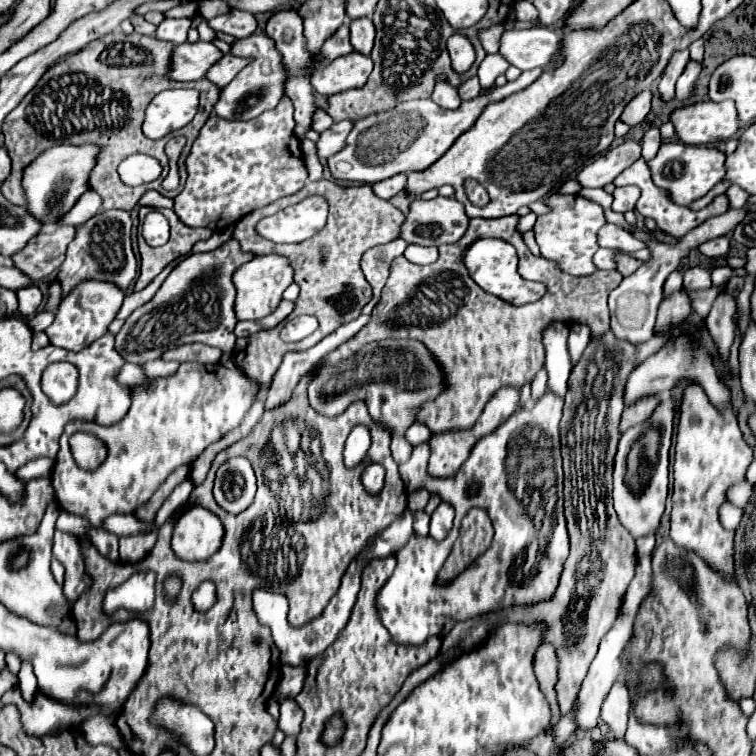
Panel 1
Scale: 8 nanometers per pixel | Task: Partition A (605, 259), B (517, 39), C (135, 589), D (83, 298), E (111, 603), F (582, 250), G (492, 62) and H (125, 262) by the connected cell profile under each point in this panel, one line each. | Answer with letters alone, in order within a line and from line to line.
A
B
C E
D
F
G
H

